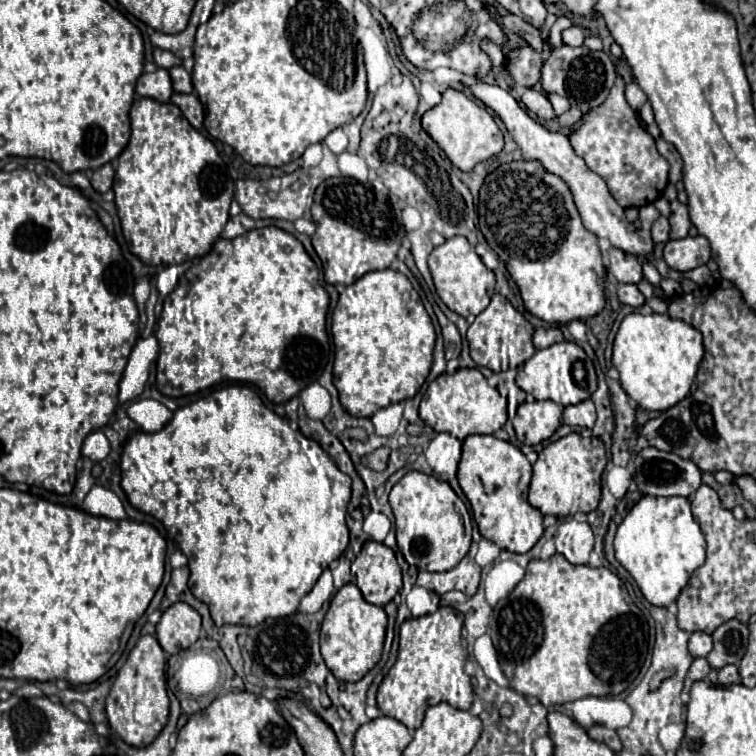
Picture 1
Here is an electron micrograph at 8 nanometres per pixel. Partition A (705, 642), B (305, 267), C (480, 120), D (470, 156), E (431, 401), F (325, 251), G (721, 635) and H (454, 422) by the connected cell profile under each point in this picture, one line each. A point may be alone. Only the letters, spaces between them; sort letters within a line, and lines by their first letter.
A
B
C D
E H
F
G

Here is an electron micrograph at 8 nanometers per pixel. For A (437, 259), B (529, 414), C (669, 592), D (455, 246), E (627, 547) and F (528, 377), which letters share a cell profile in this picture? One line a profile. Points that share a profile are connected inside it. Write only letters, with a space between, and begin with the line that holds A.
A D
B
C E
F

